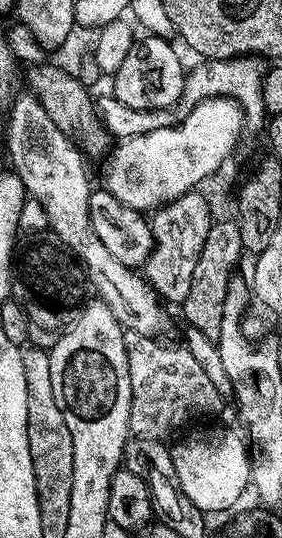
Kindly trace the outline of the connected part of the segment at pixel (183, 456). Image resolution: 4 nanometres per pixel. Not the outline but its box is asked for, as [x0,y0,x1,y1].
[170,427,251,513]

